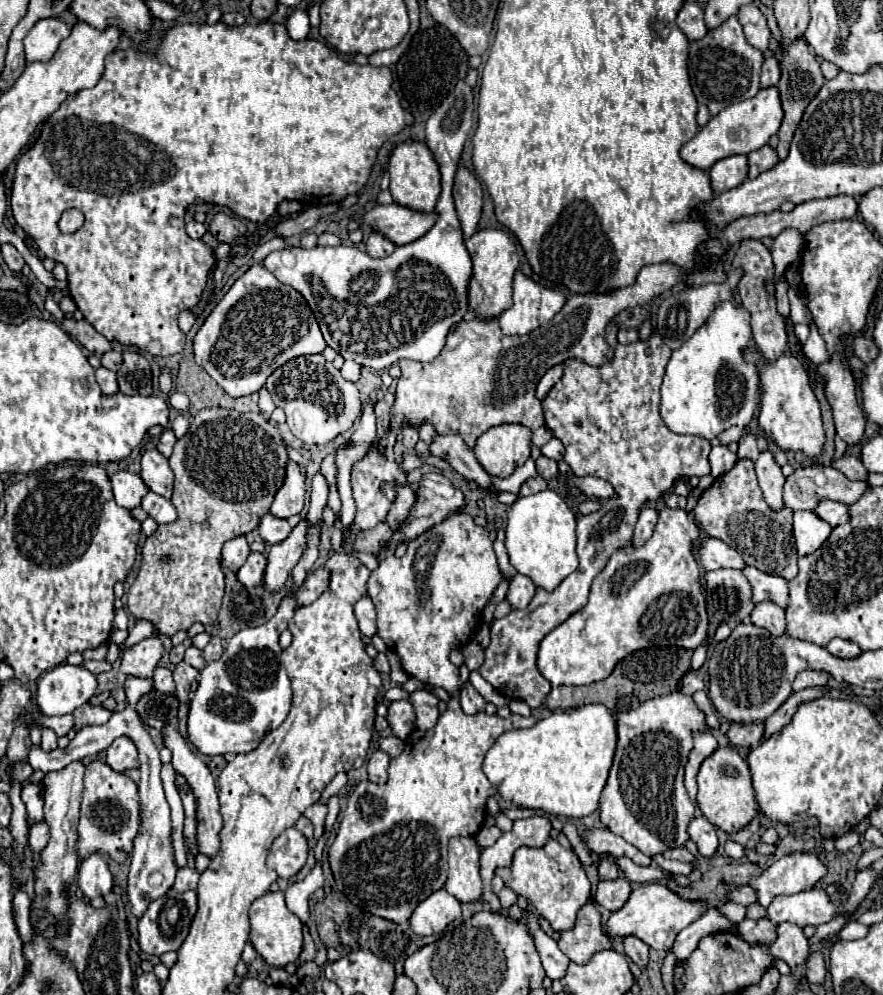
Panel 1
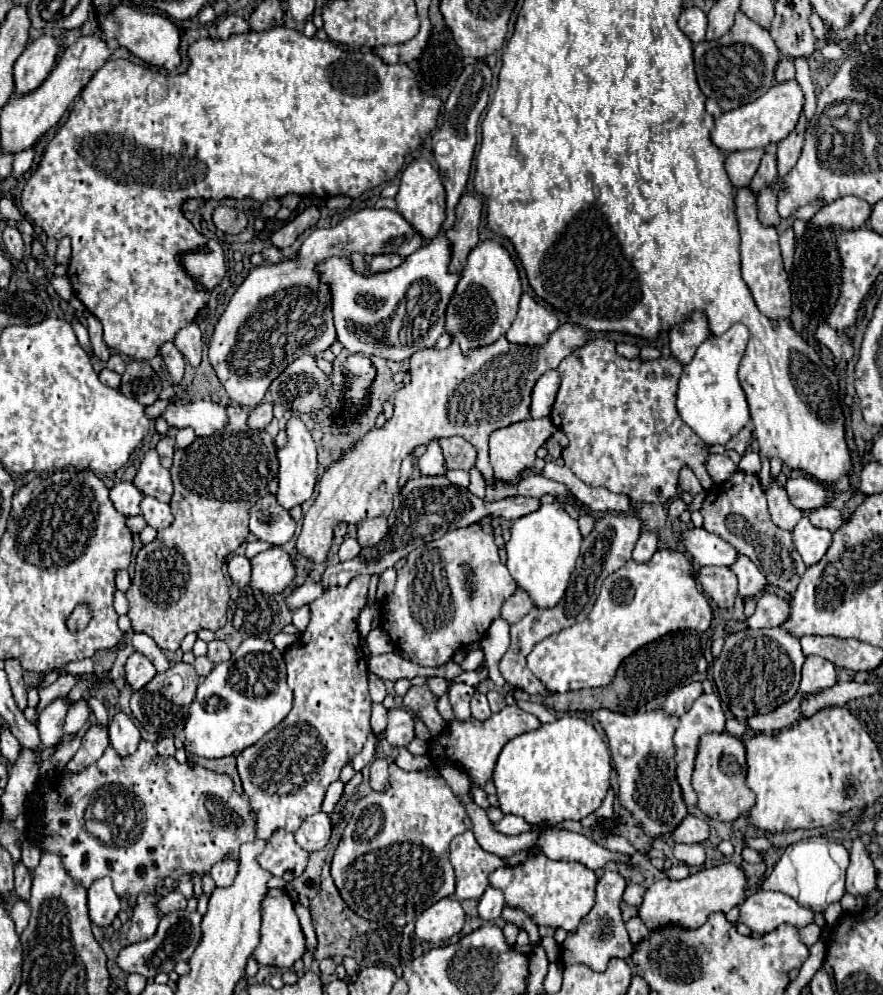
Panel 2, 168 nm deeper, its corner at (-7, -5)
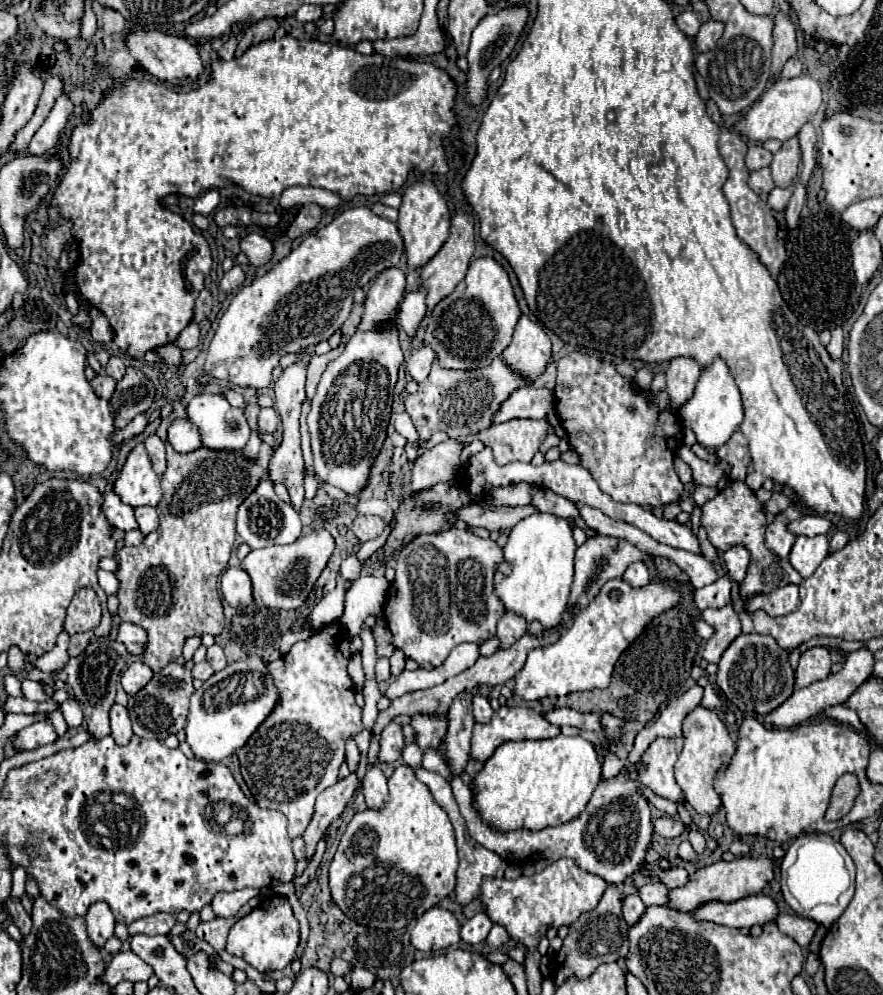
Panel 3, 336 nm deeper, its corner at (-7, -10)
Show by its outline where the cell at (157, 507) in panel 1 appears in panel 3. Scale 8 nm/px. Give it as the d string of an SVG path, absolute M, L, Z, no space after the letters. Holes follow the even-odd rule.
M138 506L138 508L134 508L134 516L136 516L138 528L140 528L142 534L150 534L150 532L154 532L160 526L158 512L152 506Z

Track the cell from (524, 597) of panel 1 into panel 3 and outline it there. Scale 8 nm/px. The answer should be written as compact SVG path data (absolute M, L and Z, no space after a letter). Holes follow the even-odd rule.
M506 612L500 618L498 632L496 632L496 638L500 640L500 650L506 650L516 640L520 640L520 636L526 632L526 628L528 628L528 624L526 624L526 620L522 616L516 616L514 612Z

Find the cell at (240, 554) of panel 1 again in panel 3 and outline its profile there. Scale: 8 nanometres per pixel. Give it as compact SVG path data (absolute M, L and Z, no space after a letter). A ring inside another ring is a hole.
M238 566L238 568L228 568L222 574L222 582L220 582L220 590L224 600L232 606L232 608L242 608L252 604L252 582L250 576Z

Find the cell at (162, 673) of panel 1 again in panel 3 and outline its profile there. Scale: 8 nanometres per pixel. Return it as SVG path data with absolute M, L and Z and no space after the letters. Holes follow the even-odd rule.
M120 622L120 626L118 626L118 640L126 644L130 654L140 656L140 652L144 652L146 632L134 622Z

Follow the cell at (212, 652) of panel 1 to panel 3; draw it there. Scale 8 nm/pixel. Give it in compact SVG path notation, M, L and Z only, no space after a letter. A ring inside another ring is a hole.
M210 646L208 648L208 652L206 652L206 660L208 660L208 664L218 672L218 670L222 670L224 666L226 666L226 656L224 656L224 650L220 648L220 646Z

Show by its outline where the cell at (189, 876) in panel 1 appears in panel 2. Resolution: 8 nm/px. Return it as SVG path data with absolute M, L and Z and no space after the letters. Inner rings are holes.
M176 889L176 891L170 891L166 897L160 899L160 903L158 903L158 911L160 911L162 915L166 915L166 913L170 913L170 911L184 909L186 903L188 903L188 899L180 893L180 889Z

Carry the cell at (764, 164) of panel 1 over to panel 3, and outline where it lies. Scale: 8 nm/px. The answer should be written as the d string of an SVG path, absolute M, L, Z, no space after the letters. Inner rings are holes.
M770 168L752 170L748 184L750 184L750 188L752 188L758 196L766 198L766 196L770 194L770 190L774 188L774 180L772 180L772 174L770 174Z

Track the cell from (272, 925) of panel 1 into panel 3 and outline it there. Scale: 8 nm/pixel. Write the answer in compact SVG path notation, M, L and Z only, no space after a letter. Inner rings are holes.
M274 894L264 902L260 902L250 914L240 918L232 926L226 942L226 952L246 960L258 972L268 972L268 970L282 970L286 964L290 964L296 958L298 942L300 942L300 930L298 930L298 920L292 914L290 902Z

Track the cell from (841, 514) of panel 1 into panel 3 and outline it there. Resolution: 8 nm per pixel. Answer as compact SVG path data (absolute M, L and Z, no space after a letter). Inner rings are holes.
M808 514L798 520L792 520L788 524L788 532L792 532L794 536L818 536L818 534L828 534L830 526L832 524L824 516Z

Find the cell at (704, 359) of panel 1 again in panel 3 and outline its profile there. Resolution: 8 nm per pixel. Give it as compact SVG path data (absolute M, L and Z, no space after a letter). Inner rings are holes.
M716 358L714 364L702 372L692 400L688 400L688 404L684 404L684 408L680 410L680 418L686 428L692 428L696 440L706 448L718 448L730 440L732 432L740 426L740 420L744 418L744 408L740 400L740 390L736 388L736 382L732 380L724 360Z

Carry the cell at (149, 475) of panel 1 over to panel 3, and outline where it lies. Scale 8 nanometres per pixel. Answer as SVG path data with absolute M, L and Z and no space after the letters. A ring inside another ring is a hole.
M138 442L126 456L112 490L128 506L156 506L160 502L160 476L152 470L142 442Z

